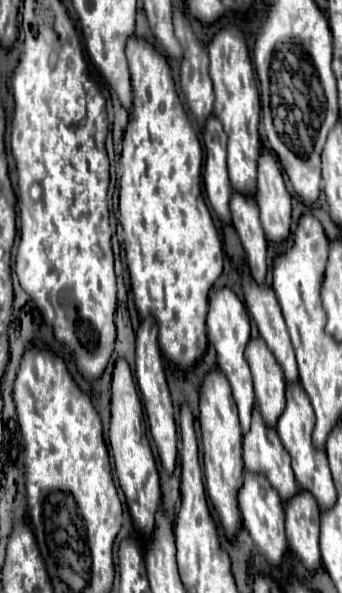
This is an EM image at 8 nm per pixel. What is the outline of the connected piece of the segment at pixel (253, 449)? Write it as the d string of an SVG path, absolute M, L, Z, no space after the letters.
M258 406L252 414L250 432L244 434L244 468L250 472L262 472L270 478L270 484L278 490L282 500L292 498L298 492L298 484L290 466L290 454L282 446L278 432L266 426Z

